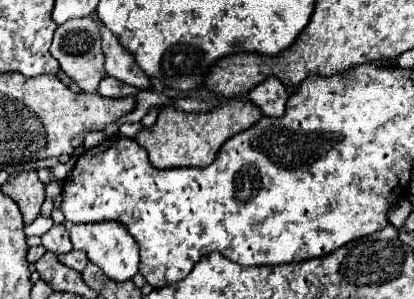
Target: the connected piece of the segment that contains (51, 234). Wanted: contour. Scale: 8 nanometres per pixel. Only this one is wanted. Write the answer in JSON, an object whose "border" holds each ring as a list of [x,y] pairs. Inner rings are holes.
{"border":[[[54,225],[46,235],[42,235],[42,245],[56,255],[72,251],[72,243],[64,225]]]}

